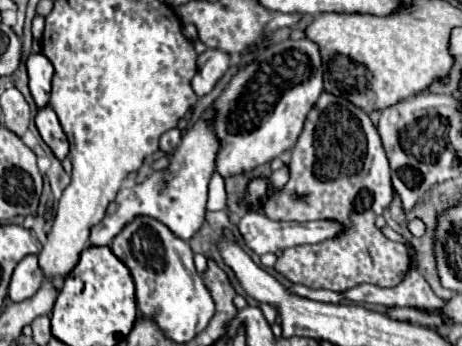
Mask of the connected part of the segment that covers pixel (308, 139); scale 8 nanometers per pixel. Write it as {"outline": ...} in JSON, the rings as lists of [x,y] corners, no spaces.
{"outline":[[[323,91],[291,151],[289,181],[269,197],[263,213],[271,221],[331,219],[341,223],[343,229],[335,239],[323,243],[287,247],[277,259],[275,269],[291,283],[311,289],[347,291],[361,283],[379,287],[399,285],[409,271],[407,249],[387,239],[375,227],[377,215],[389,207],[393,195],[389,161],[369,115],[351,101],[345,101],[345,97],[333,97]]]}

